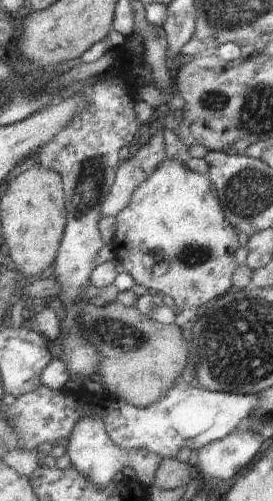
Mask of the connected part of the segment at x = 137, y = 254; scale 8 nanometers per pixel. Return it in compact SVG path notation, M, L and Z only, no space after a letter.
M166 159L166 161L138 187L138 191L136 191L134 197L132 197L130 205L117 215L115 221L117 228L112 240L114 257L121 261L125 269L124 271L129 273L138 284L144 285L149 292L170 297L170 299L174 301L174 306L177 310L192 309L192 307L199 307L200 309L200 307L206 305L210 299L214 301L216 297L223 296L224 293L234 290L233 275L239 268L239 265L237 265L234 260L234 253L236 253L236 249L243 245L244 239L236 229L231 228L228 219L226 219L225 212L222 211L222 203L219 199L218 189L209 176L203 176L200 175L200 173L192 171L184 162L176 161L176 159Z

